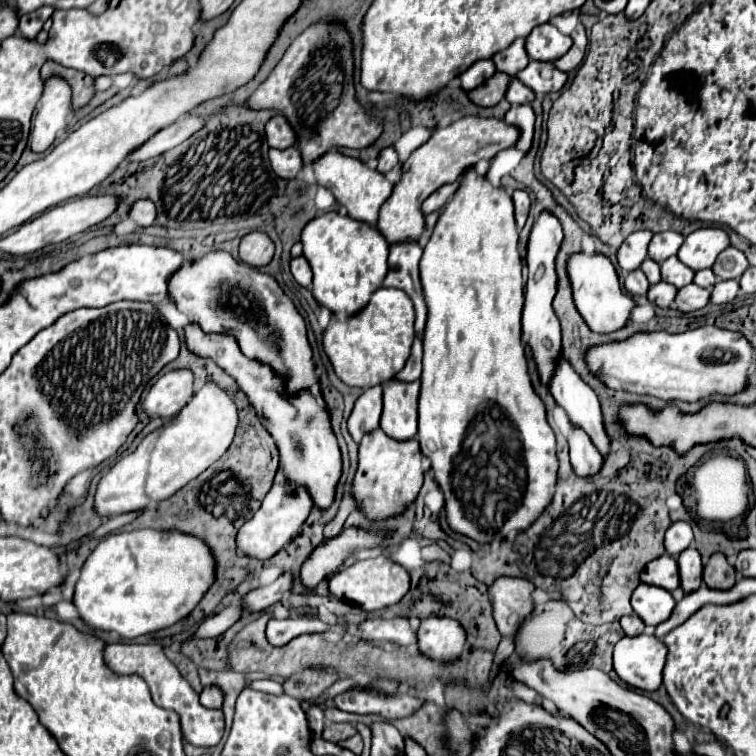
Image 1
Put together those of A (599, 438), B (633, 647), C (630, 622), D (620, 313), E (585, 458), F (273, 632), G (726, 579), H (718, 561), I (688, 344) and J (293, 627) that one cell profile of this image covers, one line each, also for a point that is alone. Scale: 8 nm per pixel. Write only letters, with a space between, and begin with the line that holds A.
A
B
C
D
E
F J
G H
I

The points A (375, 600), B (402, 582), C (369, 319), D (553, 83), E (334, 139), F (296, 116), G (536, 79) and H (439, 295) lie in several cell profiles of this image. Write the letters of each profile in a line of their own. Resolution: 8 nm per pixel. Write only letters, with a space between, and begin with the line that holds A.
A B
C
D G
E F
H

